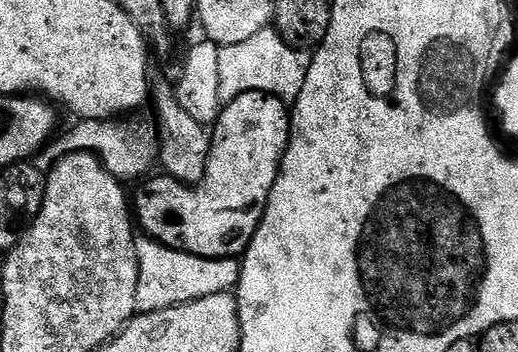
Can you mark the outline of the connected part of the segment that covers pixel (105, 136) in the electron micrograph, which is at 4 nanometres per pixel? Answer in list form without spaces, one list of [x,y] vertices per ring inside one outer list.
[[[114,119],[108,121],[79,120],[76,123],[78,125],[62,136],[59,134],[46,147],[36,153],[32,159],[32,164],[45,175],[53,169],[58,160],[68,154],[92,153],[101,160],[105,169],[118,180],[134,179],[144,174],[152,163],[157,162],[157,130],[150,127],[150,129],[142,131],[124,122]]]

